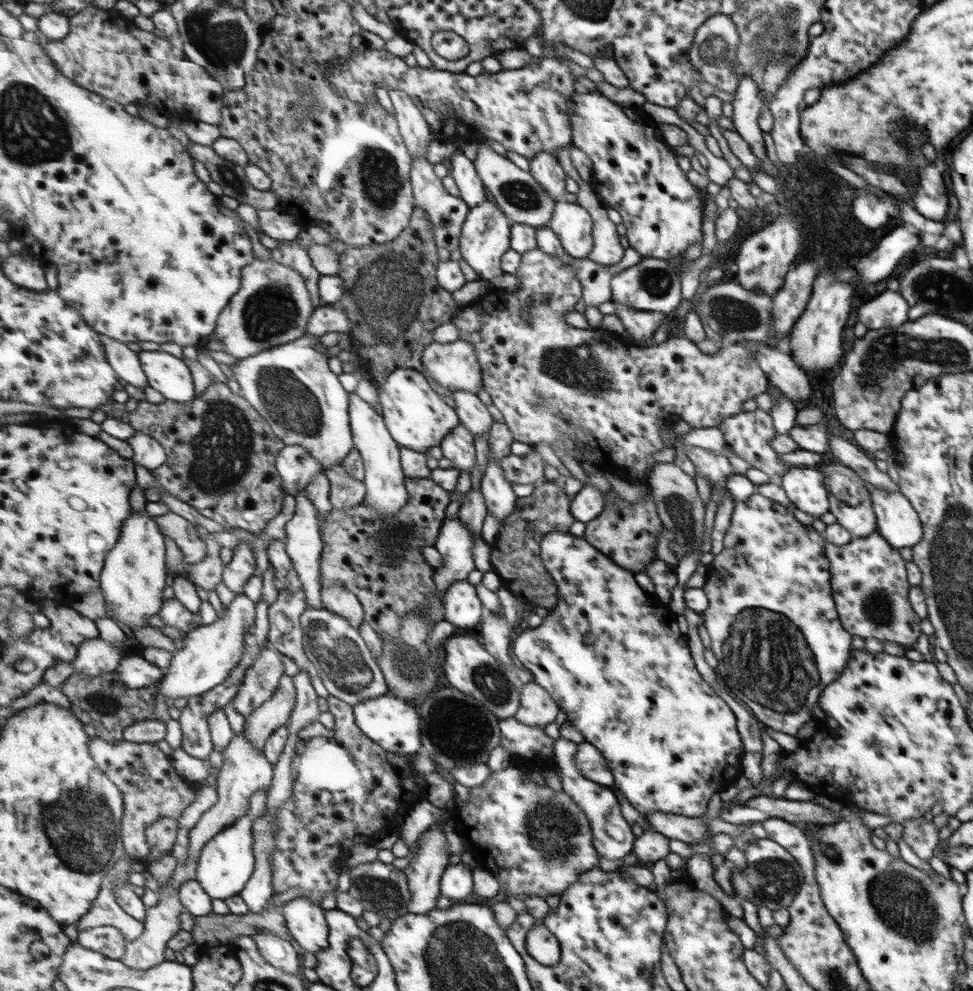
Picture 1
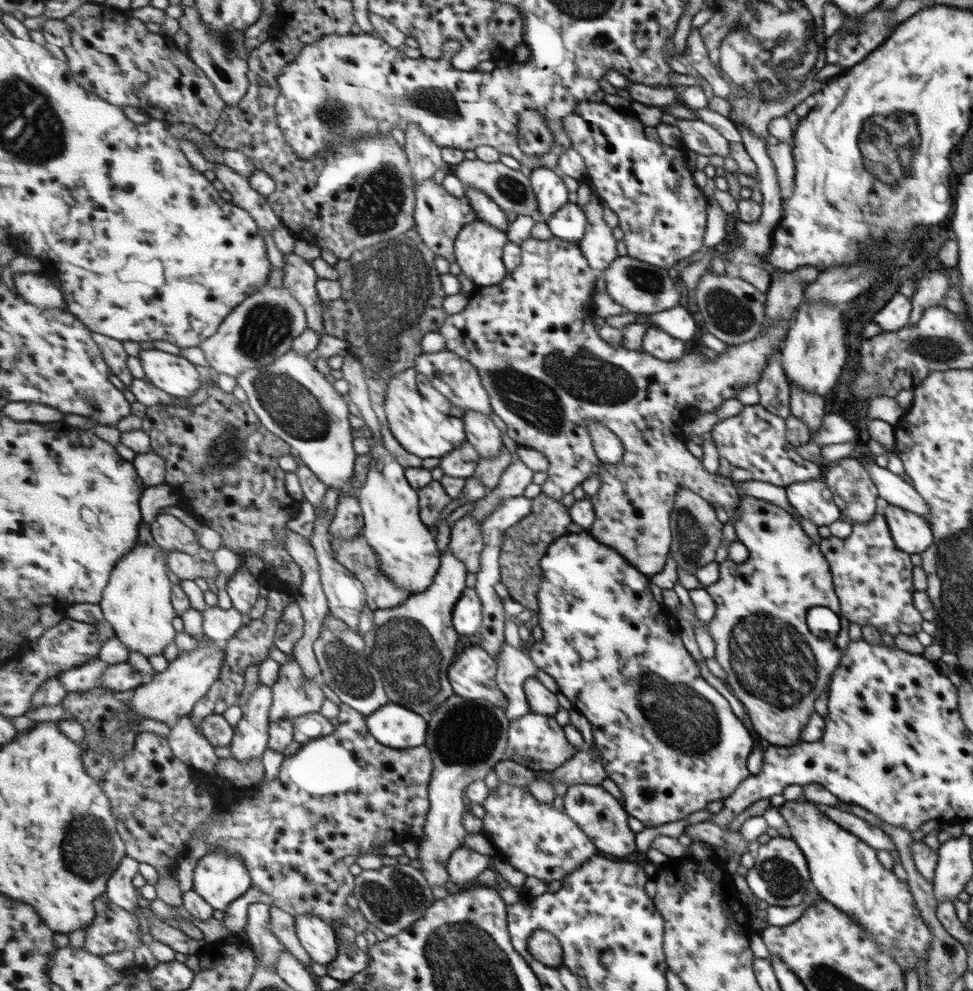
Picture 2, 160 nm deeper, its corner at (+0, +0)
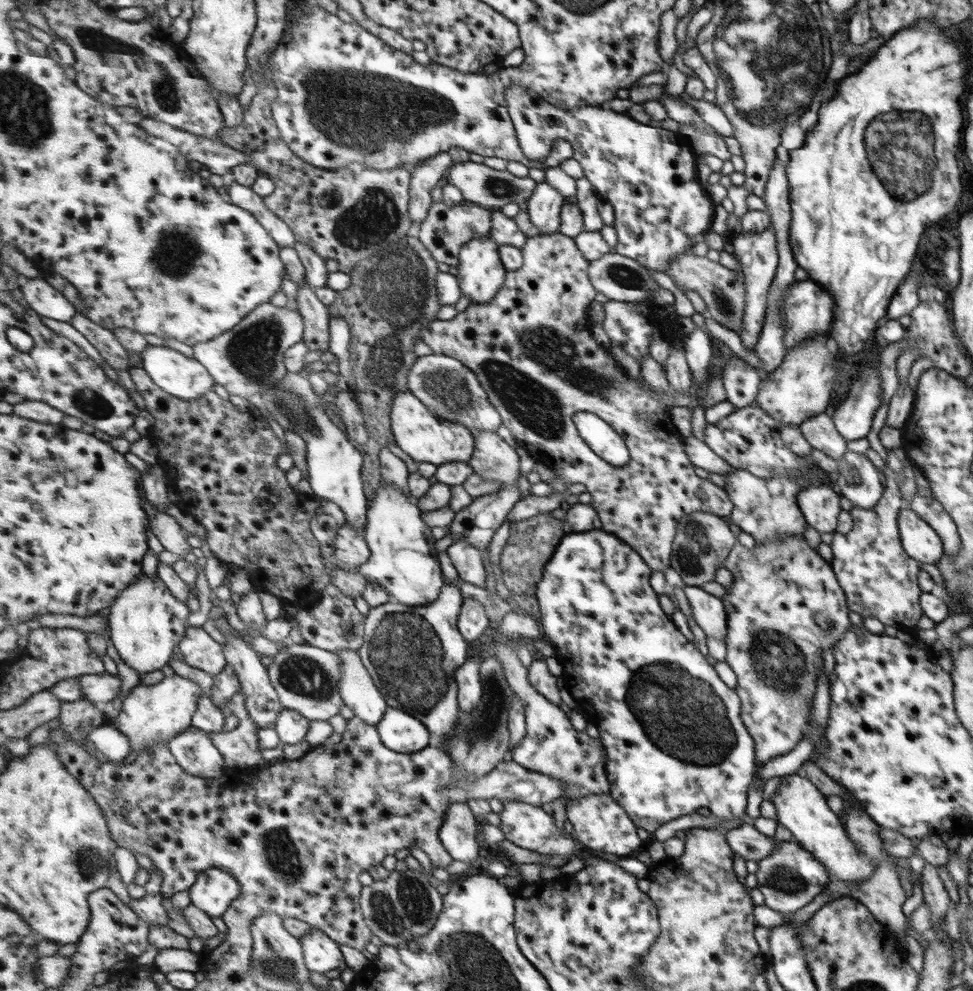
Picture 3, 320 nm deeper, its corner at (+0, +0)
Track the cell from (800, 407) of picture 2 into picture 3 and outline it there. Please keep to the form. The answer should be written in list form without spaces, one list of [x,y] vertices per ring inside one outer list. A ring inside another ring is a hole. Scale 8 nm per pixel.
[[[825,413],[814,414],[798,426],[803,439],[811,449],[821,451],[834,461],[841,461],[846,452],[846,441],[835,430],[831,417]]]

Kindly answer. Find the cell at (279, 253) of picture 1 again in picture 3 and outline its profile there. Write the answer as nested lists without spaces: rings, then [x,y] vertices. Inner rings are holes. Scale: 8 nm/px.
[[[307,282],[304,286],[299,286],[298,306],[306,322],[304,341],[307,343],[307,346],[310,350],[327,351],[330,347],[330,319],[332,318],[330,307],[316,295],[316,288],[309,287]]]

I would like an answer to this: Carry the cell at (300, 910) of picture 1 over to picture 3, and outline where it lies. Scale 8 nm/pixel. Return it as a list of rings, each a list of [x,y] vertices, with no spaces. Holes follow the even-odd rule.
[[[313,928],[313,931],[305,935],[300,942],[309,971],[325,974],[325,972],[345,966],[341,946],[327,935],[327,932]]]

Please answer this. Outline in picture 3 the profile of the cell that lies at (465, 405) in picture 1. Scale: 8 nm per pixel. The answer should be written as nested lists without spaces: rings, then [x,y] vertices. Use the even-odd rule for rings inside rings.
[[[489,430],[473,432],[475,453],[470,464],[474,473],[487,481],[497,481],[502,487],[515,485],[521,476],[521,456],[499,434]]]

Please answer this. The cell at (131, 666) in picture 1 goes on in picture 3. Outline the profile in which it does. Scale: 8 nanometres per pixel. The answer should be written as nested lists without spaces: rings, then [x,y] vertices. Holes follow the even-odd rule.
[[[106,672],[83,675],[78,679],[82,686],[84,698],[100,705],[115,700],[115,696],[121,692],[121,686],[123,686],[118,675],[111,675]]]

